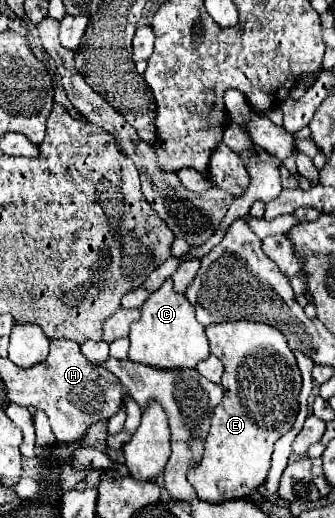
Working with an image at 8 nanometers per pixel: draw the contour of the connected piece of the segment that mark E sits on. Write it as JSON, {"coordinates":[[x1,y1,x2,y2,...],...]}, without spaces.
{"coordinates":[[224,322,206,326,206,338,210,342,210,352,224,364,222,388,224,400,214,408,212,426,204,442,204,454,198,464,188,470,188,482,196,490,202,502,228,502,248,496,256,490,268,476,270,456,274,444,280,436,292,430,298,414,298,394,300,394,300,370,296,366,296,356,290,352,282,332,262,322]]}

